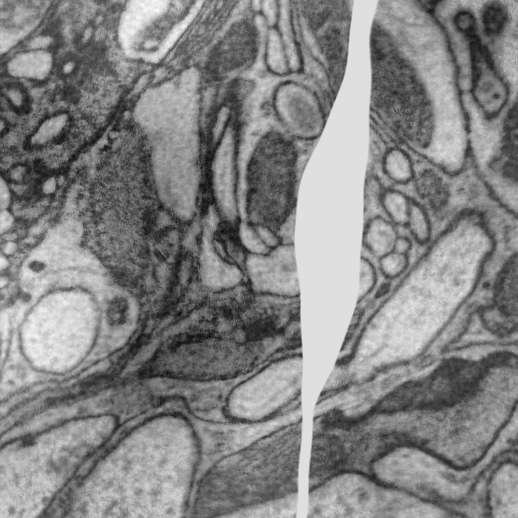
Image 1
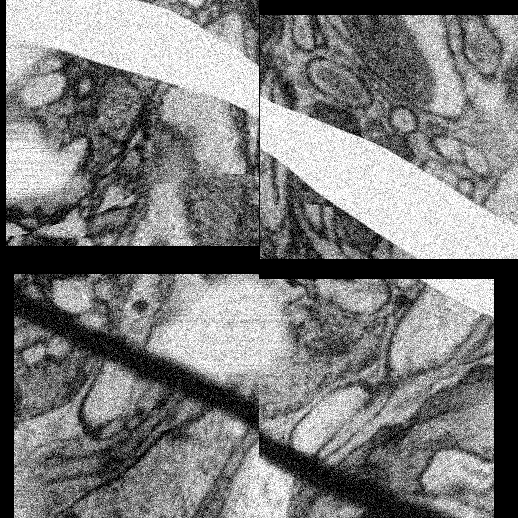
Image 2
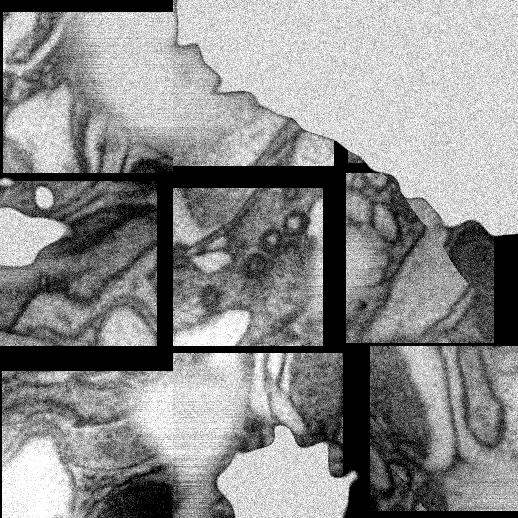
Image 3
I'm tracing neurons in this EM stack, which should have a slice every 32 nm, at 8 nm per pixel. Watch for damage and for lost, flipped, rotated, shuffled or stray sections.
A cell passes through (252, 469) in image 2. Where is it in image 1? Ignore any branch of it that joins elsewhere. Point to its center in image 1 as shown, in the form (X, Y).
(129, 506)

